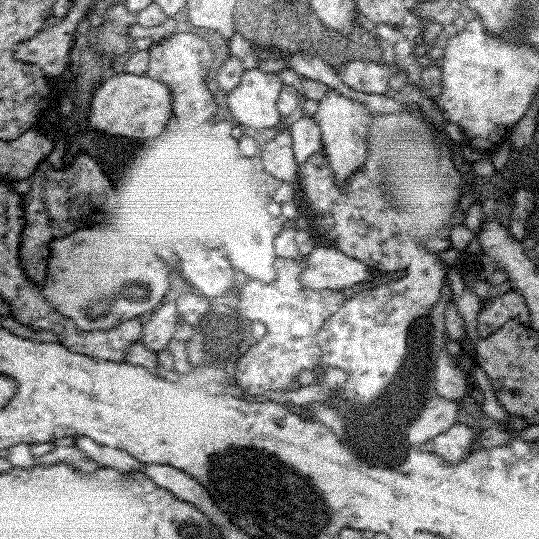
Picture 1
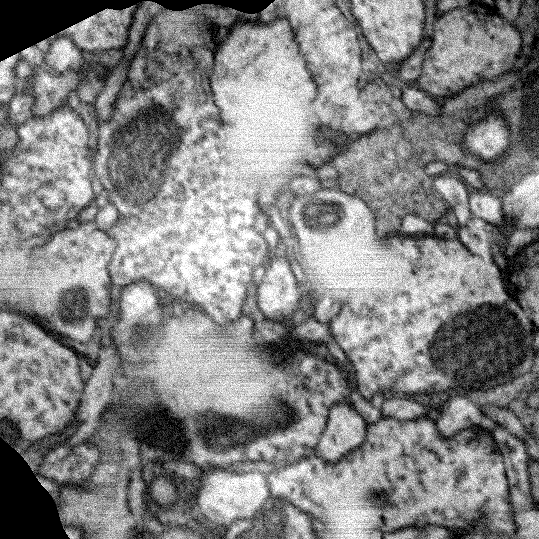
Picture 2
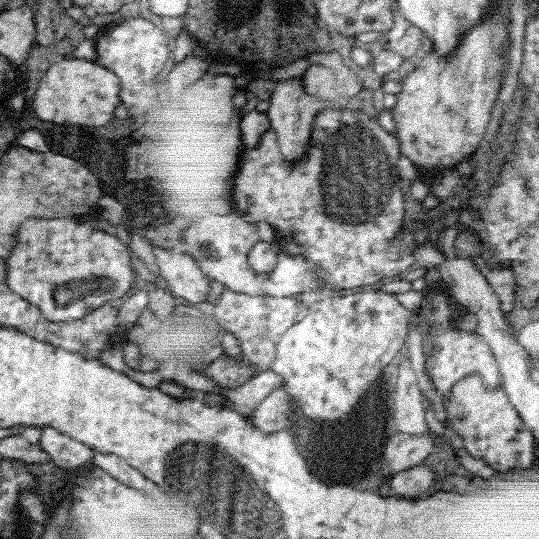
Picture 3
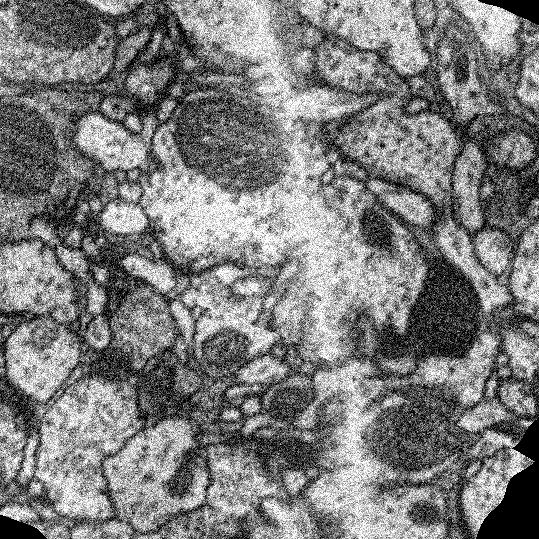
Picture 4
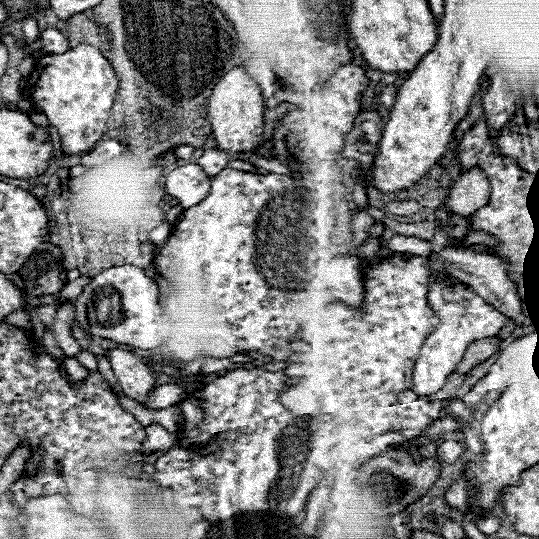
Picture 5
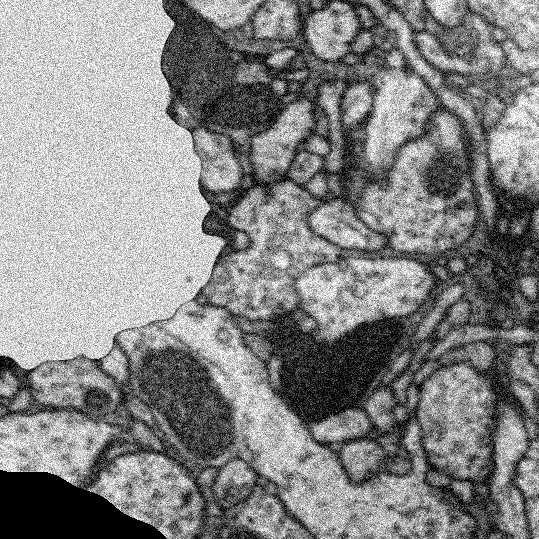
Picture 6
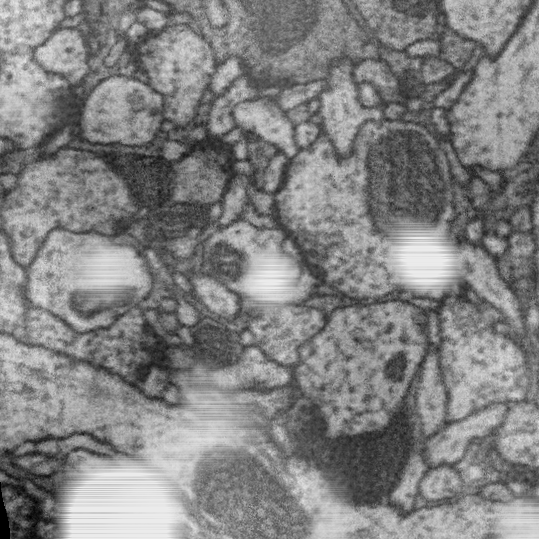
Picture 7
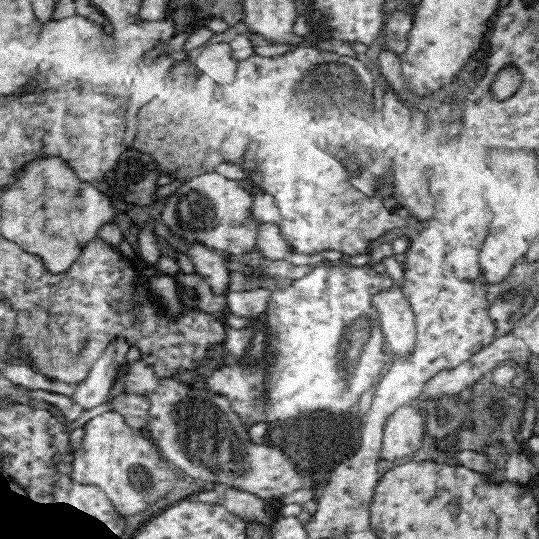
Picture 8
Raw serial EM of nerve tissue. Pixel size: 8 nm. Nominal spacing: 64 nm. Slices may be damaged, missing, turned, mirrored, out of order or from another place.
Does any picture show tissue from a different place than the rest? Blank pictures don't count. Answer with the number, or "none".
none

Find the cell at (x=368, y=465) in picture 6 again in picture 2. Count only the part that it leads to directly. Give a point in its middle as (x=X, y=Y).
(x=224, y=498)

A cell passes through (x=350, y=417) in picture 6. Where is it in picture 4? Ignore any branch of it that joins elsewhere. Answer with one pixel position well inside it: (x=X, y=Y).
(x=471, y=169)

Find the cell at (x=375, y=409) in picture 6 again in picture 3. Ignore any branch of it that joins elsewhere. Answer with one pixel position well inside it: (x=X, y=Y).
(x=410, y=409)

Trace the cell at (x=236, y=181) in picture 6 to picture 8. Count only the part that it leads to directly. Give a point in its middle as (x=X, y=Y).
(x=208, y=264)

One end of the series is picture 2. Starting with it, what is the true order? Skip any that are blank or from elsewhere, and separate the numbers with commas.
2, 5, 8, 4, 7, 3, 1, 6

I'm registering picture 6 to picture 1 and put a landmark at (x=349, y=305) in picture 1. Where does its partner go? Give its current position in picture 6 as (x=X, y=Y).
(x=334, y=261)

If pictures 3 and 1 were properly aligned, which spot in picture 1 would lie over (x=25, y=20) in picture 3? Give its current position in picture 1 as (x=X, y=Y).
(x=70, y=35)

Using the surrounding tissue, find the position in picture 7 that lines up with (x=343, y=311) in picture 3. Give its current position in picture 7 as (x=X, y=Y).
(x=367, y=318)

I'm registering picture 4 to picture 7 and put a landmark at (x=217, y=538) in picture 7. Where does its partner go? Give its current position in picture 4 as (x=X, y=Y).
(x=446, y=481)

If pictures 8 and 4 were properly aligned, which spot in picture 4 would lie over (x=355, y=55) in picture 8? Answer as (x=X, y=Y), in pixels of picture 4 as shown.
(x=188, y=93)

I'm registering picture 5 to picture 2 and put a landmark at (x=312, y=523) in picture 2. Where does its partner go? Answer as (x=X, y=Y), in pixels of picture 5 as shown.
(x=401, y=442)

